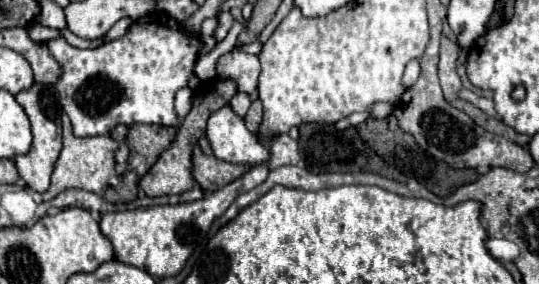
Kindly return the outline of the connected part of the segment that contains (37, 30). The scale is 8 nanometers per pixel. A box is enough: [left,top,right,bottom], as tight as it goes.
[28,24,60,42]

